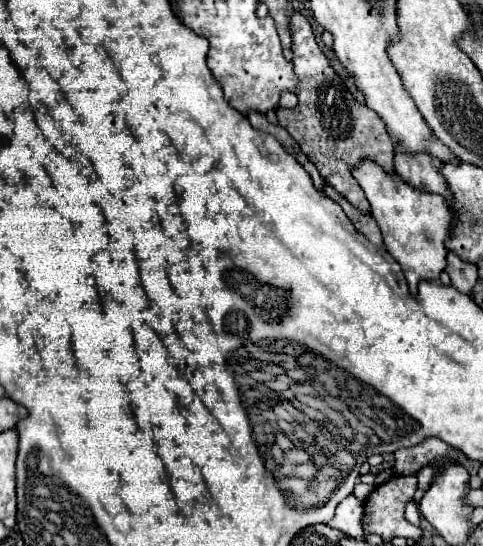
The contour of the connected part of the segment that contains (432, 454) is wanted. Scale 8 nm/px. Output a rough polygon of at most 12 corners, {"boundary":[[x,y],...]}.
{"boundary":[[428,438],[396,452],[396,474],[416,474],[424,464],[450,458],[454,448]]}

